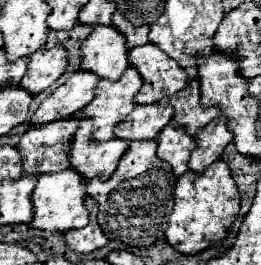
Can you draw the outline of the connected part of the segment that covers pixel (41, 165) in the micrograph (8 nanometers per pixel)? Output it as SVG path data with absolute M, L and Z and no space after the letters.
M67 117L49 125L29 127L27 145L23 145L23 135L17 145L25 175L43 175L69 169L67 153L79 123L79 119Z

